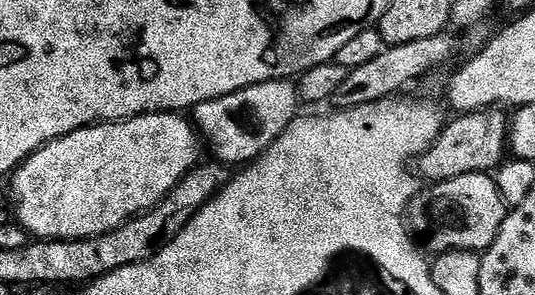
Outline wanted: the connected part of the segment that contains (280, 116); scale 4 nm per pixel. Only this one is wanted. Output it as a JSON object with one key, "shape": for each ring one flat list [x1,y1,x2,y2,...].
{"shape":[[293,81,261,82,195,106,192,121,217,161,242,168,263,154,292,125,300,114,298,106,298,87]]}

